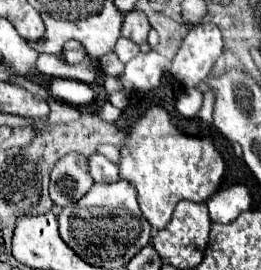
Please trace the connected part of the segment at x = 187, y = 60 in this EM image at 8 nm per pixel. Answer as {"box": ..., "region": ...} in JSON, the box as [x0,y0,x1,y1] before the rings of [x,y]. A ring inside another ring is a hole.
{"box":[170,22,222,88],"region":[[[210,22],[196,24],[182,38],[170,72],[188,88],[198,88],[210,74],[214,62],[222,56],[222,50],[220,28]]]}

